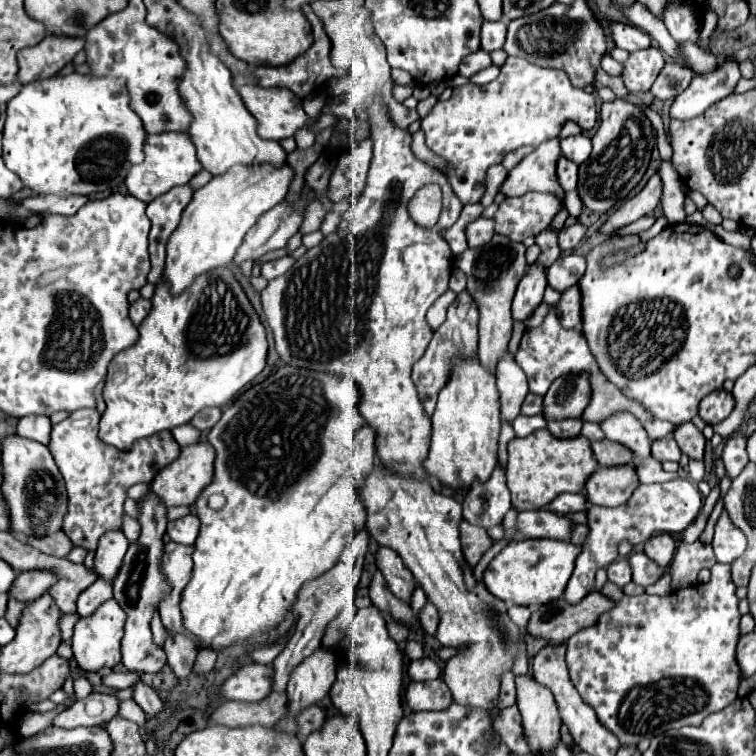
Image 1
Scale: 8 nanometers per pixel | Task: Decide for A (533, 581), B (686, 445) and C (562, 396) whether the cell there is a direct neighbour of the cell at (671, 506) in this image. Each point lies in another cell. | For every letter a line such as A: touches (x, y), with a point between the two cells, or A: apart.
A: touches (573, 570)
B: apart
C: apart

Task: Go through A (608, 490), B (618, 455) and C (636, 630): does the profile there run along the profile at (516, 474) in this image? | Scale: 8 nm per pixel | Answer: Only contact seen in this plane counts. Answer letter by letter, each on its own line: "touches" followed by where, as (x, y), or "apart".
A: touches (587, 478)
B: touches (593, 455)
C: apart

